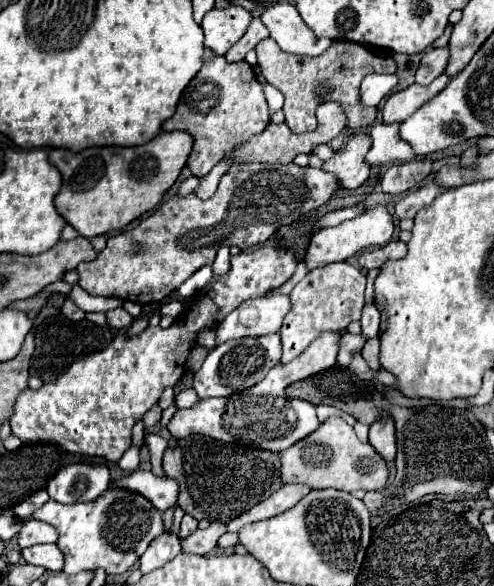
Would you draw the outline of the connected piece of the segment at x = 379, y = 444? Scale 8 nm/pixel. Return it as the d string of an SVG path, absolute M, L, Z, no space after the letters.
M382 413L382 419L370 425L370 445L386 459L386 463L394 461L396 457L396 435L392 419Z

